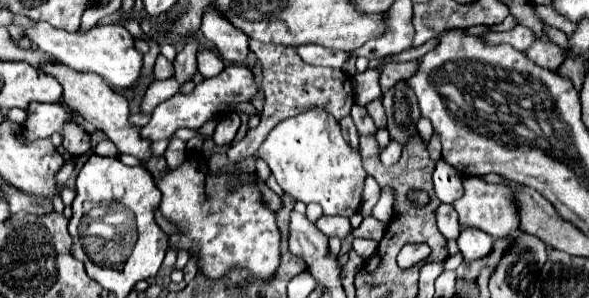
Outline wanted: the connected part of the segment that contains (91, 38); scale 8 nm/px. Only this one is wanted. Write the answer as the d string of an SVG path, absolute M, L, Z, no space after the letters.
M34 21L34 25L24 27L24 37L28 37L36 49L44 51L54 61L58 61L58 63L62 63L74 71L96 73L114 87L130 87L140 77L142 55L134 49L132 35L120 23L96 25L88 31L68 33L68 31L52 27L46 21Z

